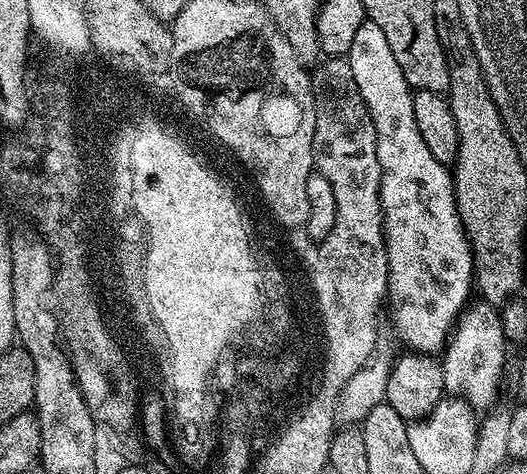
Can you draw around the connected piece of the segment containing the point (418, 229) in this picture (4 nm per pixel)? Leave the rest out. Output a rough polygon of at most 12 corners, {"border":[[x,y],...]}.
{"border":[[369,19],[348,60],[376,127],[388,307],[438,355],[475,292],[451,170]]}

